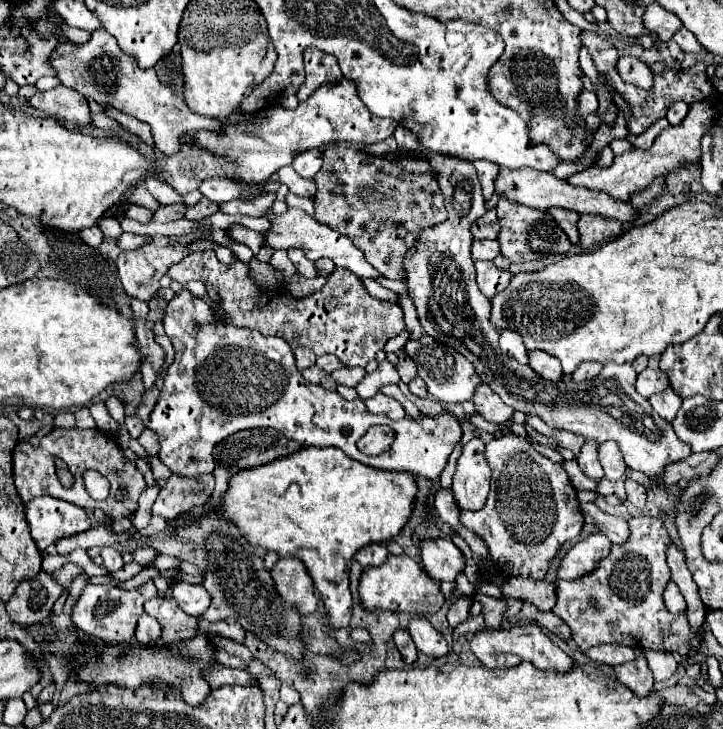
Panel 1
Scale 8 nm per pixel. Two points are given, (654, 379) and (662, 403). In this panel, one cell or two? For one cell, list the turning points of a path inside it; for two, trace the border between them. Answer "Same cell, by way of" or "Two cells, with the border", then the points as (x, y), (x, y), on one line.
Two cells, with the border (648, 399), (651, 398), (651, 396), (664, 392), (668, 387), (670, 387)

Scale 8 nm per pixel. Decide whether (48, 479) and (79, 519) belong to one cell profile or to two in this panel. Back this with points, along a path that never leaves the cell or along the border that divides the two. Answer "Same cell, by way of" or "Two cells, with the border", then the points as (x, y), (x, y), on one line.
Two cells, with the border (24, 503), (30, 502), (36, 497), (47, 495), (70, 502), (79, 508), (84, 508), (86, 511), (91, 512)

